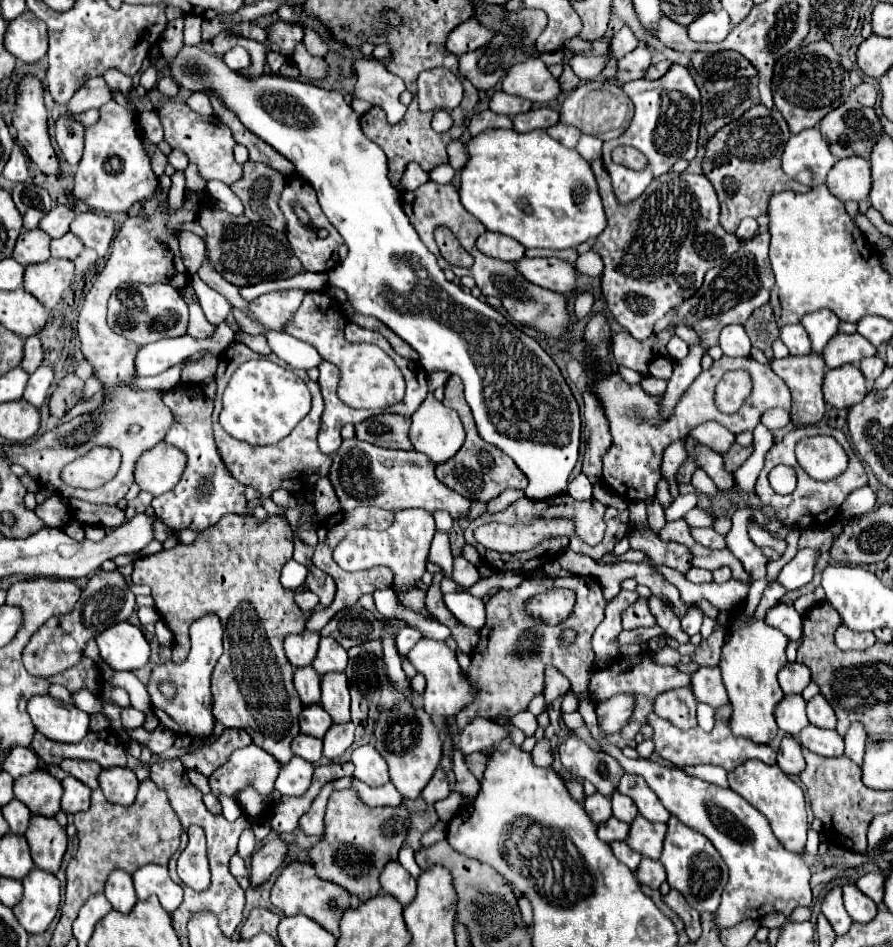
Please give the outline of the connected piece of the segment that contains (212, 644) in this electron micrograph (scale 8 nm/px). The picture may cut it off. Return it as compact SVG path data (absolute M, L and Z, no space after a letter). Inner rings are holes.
M207 614L205 618L199 618L197 622L191 624L191 650L187 658L181 664L175 664L173 660L167 660L165 664L159 664L151 670L151 678L147 684L147 692L153 702L153 712L159 718L159 722L177 734L187 734L187 736L211 736L215 720L211 714L211 672L223 654L223 630L221 622L213 618L213 614ZM161 678L169 678L171 682L177 684L177 698L173 702L165 702L161 698L161 692L157 690L157 682Z

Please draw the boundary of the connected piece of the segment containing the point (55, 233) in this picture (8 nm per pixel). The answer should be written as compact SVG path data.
M59 204L49 214L45 214L39 228L47 232L51 238L61 238L63 234L69 232L69 224L73 222L73 218L75 218L75 212L69 206Z

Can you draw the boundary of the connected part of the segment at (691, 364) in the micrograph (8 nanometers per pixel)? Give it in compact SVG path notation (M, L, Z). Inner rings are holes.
M677 326L677 336L681 340L687 342L689 346L689 356L679 360L675 364L675 370L673 370L673 376L667 384L667 390L665 390L665 396L663 396L663 402L661 402L661 416L663 418L669 418L681 398L681 394L689 388L689 384L699 376L701 372L701 356L705 354L705 350L701 348L699 344L699 336L697 336L697 330L691 330L689 326Z

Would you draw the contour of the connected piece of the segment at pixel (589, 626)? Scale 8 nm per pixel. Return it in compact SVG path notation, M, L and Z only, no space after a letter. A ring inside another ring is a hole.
M569 574L563 578L563 588L569 588L575 592L575 608L569 614L569 618L559 626L541 625L538 621L526 612L525 600L529 600L531 596L535 596L541 590L549 590L549 588L559 588L559 580L539 580L545 586L517 586L513 590L497 590L497 594L493 594L487 602L487 622L483 626L483 630L479 631L479 641L471 654L471 666L465 670L467 682L475 688L475 698L471 704L467 704L457 716L455 716L455 724L457 728L465 728L473 718L481 716L481 718L497 718L497 716L505 716L511 718L517 712L527 710L529 702L543 694L545 688L545 666L553 666L557 668L563 676L567 676L573 684L575 684L575 694L581 696L587 692L587 682L589 682L589 670L595 664L595 654L591 648L591 636L595 632L595 628L601 624L603 620L603 610L607 600L601 596L601 585L595 577L580 576L577 578L575 574ZM575 628L577 630L577 642L571 646L563 646L559 640L561 630Z

